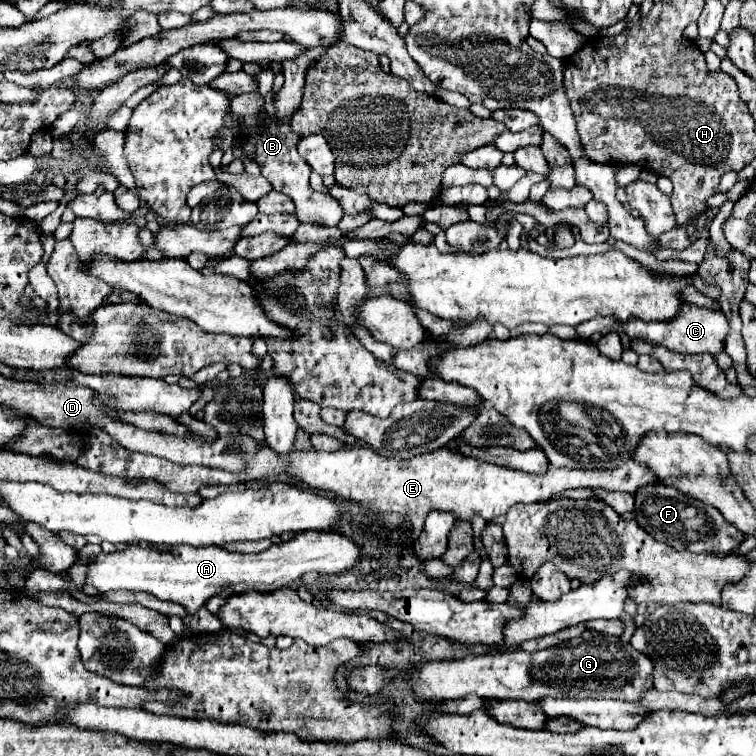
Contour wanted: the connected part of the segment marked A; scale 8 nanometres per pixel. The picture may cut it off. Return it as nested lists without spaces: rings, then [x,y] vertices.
[[[300,532],[292,540],[270,546],[260,554],[236,554],[222,550],[218,546],[208,548],[172,548],[170,552],[156,552],[152,548],[130,546],[122,552],[104,554],[100,552],[96,562],[88,566],[86,582],[98,592],[110,590],[130,590],[130,592],[150,592],[160,600],[170,600],[186,608],[188,614],[196,614],[202,604],[222,590],[230,588],[234,592],[246,590],[276,590],[282,586],[292,586],[306,572],[318,572],[320,576],[344,574],[358,566],[364,552],[358,544],[338,532]]]

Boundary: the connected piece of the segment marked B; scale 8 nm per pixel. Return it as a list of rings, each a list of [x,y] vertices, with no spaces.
[[[262,118],[256,126],[246,130],[246,154],[250,160],[260,164],[262,176],[274,186],[276,192],[282,192],[290,196],[296,204],[296,218],[300,222],[320,222],[326,226],[338,226],[338,222],[344,218],[344,208],[340,202],[324,192],[314,192],[309,182],[311,168],[302,160],[302,156],[296,150],[296,142],[300,140],[298,134],[292,132],[290,124],[278,124],[270,118]]]

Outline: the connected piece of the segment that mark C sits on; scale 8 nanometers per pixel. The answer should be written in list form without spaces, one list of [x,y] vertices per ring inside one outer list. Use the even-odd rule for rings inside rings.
[[[682,304],[682,310],[676,320],[670,322],[642,322],[642,320],[630,320],[626,326],[622,326],[626,336],[630,338],[642,338],[652,344],[662,344],[672,352],[680,354],[720,354],[724,352],[724,340],[730,332],[730,322],[724,316],[724,312],[714,312],[708,308],[700,308],[696,304]]]

